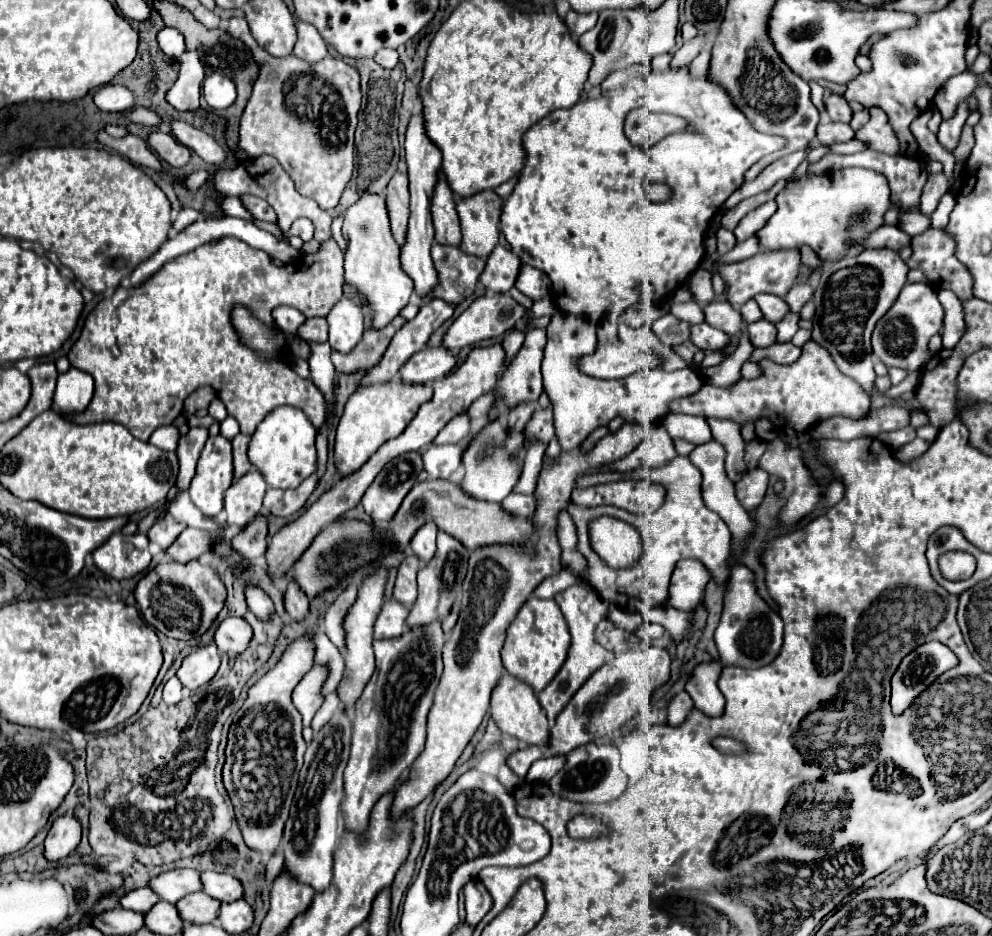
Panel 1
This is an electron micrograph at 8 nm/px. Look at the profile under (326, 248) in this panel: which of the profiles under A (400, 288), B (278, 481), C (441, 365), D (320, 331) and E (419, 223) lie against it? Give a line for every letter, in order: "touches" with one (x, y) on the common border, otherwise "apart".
A: touches (343, 269)
B: touches (289, 405)
C: apart
D: touches (316, 316)
E: apart

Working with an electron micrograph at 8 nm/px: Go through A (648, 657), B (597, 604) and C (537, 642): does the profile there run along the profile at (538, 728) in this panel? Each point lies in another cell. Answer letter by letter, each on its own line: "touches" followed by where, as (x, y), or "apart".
A: touches (540, 744)
B: touches (543, 709)
C: touches (522, 680)

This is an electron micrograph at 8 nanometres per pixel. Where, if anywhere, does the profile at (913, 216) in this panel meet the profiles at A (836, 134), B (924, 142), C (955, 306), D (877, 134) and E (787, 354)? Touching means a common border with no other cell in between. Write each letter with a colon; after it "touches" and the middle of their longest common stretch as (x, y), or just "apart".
A: apart
B: apart
C: apart
D: apart
E: apart

